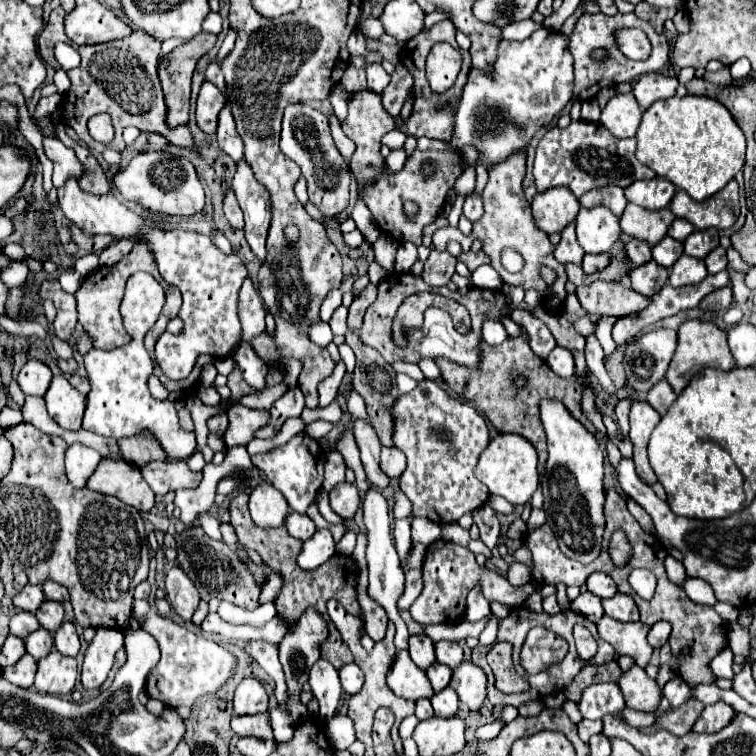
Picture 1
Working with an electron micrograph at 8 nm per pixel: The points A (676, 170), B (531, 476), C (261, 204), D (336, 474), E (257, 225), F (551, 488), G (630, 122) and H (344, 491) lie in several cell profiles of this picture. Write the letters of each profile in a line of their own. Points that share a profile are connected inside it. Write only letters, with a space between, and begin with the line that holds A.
A
B
C E
D
F
G
H

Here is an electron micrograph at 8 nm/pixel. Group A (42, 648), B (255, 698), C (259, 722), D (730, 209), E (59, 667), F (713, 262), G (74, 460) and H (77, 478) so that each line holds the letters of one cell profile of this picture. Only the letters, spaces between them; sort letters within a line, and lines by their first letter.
A
B
C
D
E
F
G H

